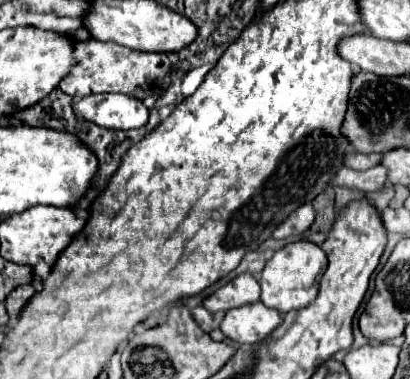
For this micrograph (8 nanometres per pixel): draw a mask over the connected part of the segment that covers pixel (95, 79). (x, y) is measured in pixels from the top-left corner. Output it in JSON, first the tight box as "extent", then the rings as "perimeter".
{"extent":[60,39,170,99],"perimeter":[[[96,39],[76,41],[76,63],[72,71],[60,81],[60,89],[74,97],[82,99],[92,93],[124,93],[136,99],[148,95],[162,95],[170,85],[170,59],[164,53],[142,53],[116,43],[102,43]]]}

